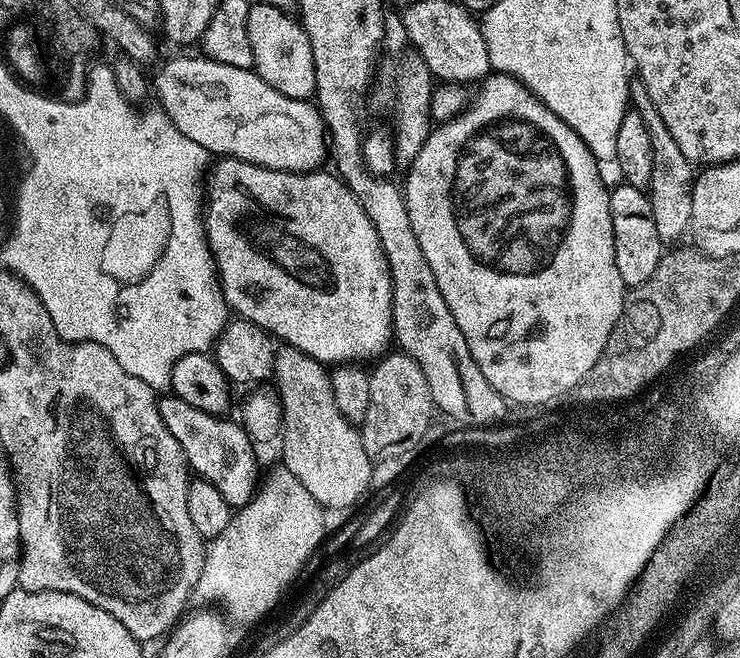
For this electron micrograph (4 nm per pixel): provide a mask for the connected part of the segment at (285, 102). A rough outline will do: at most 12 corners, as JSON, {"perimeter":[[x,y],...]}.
{"perimeter":[[203,54],[156,72],[159,107],[213,157],[310,172],[311,99]]}

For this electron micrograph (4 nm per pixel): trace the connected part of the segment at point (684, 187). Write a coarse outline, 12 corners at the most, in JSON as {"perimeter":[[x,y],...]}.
{"perimeter":[[639,78],[629,105],[649,131],[647,191],[662,242],[689,231],[696,174]]}

